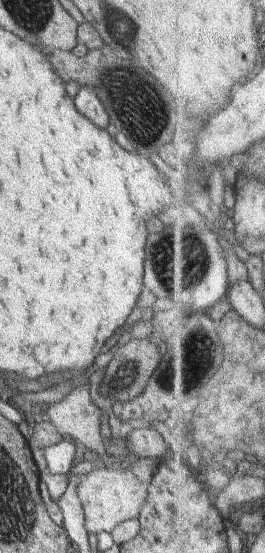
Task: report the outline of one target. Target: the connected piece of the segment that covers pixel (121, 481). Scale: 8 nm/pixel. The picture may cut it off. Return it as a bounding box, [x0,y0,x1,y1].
[77,464,149,534]

